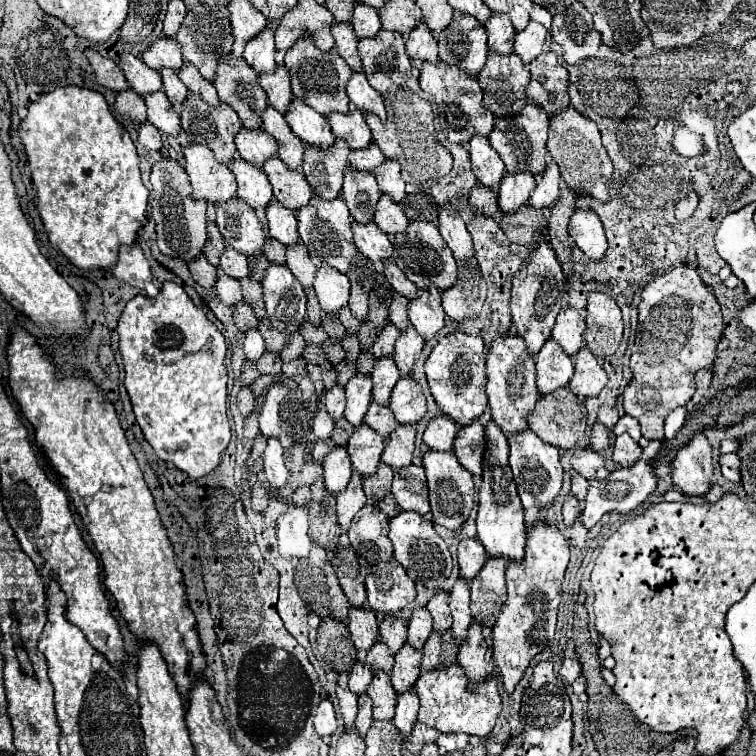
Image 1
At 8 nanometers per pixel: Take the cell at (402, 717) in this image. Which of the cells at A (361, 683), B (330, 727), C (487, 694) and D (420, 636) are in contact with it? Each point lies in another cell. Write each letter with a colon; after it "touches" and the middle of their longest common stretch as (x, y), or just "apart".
A: apart
B: apart
C: touches (418, 703)
D: apart

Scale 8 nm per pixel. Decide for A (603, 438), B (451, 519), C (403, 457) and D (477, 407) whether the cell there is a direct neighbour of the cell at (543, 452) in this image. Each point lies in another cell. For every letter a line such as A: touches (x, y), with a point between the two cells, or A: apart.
A: apart
B: apart
C: apart
D: apart

